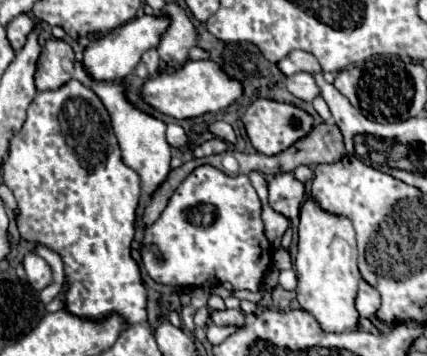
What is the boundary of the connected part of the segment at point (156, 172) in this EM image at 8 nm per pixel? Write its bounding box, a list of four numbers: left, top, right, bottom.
[91,82,171,194]

